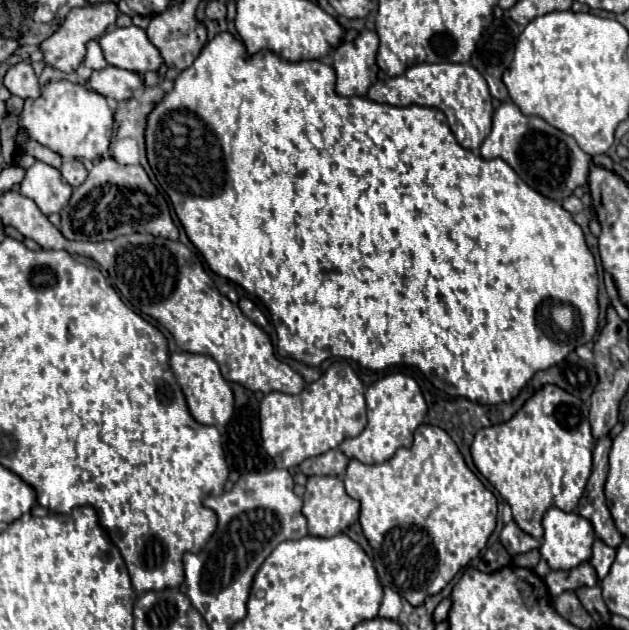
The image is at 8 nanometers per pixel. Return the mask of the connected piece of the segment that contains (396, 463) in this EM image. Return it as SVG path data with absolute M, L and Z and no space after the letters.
M422 424L420 428L416 428L414 432L414 444L412 448L398 448L396 454L382 462L382 464L364 464L364 462L358 462L358 460L350 460L348 468L346 468L346 476L344 476L344 484L346 484L346 492L356 498L360 502L360 526L362 526L362 532L364 536L368 538L370 546L372 546L372 552L374 552L374 566L376 566L376 572L380 576L380 580L384 582L384 586L390 586L394 588L402 598L406 598L410 604L422 604L428 596L434 596L438 594L460 570L464 570L478 554L480 550L486 546L488 542L488 536L492 534L494 526L496 526L496 496L478 480L478 476L466 466L458 446L454 444L454 440L438 426L430 426L430 424Z

